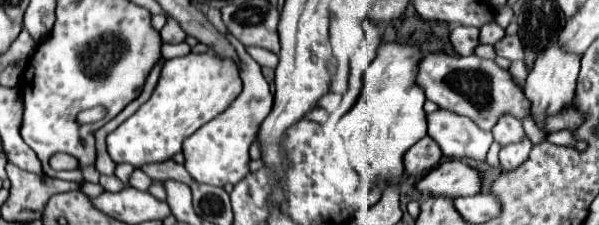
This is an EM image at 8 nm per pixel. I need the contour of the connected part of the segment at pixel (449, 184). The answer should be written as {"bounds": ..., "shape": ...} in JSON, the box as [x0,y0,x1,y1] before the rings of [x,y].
{"bounds":[415,160,481,198],"shape":[[[447,160],[435,166],[429,174],[425,174],[415,188],[421,194],[459,198],[481,192],[481,176],[475,168],[467,166],[463,160]]]}

